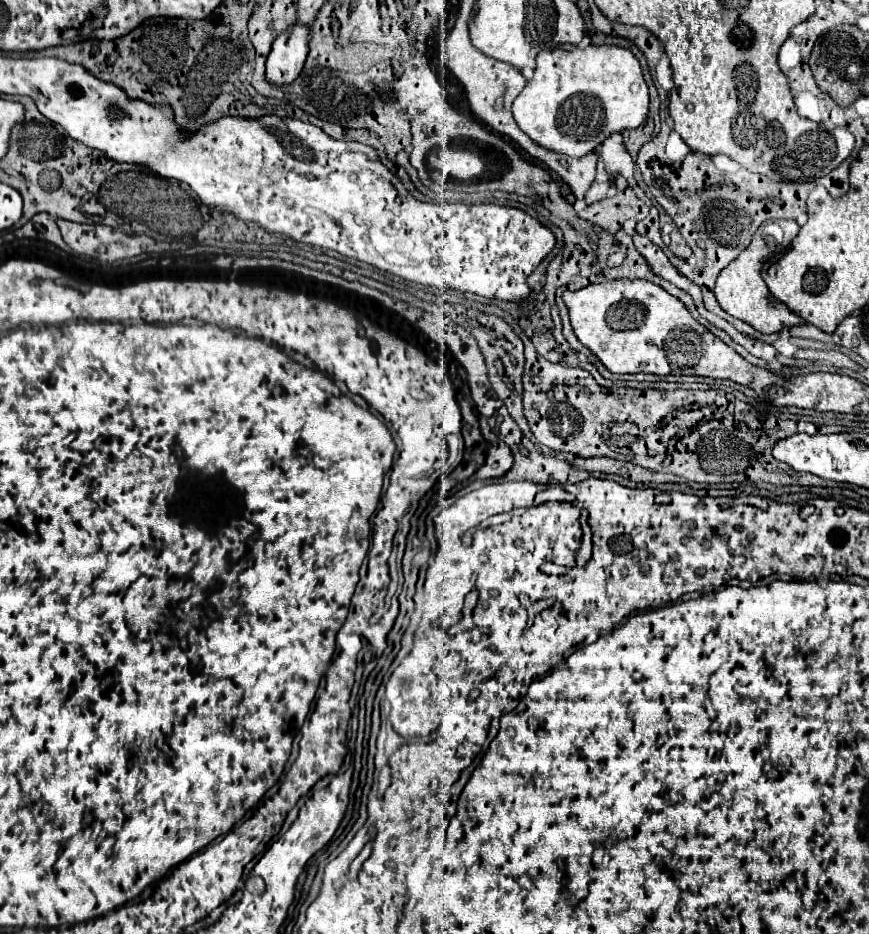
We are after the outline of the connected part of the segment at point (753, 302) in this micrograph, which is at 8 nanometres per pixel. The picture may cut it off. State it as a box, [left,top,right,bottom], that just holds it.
[716,219,804,333]

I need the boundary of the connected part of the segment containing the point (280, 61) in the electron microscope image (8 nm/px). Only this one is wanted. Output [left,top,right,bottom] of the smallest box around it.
[266,19,310,85]

